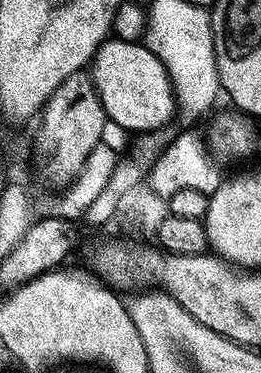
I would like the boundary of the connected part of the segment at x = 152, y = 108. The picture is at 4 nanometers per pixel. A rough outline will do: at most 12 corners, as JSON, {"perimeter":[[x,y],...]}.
{"perimeter":[[110,36],[91,76],[106,118],[164,129],[177,96],[141,41]]}

